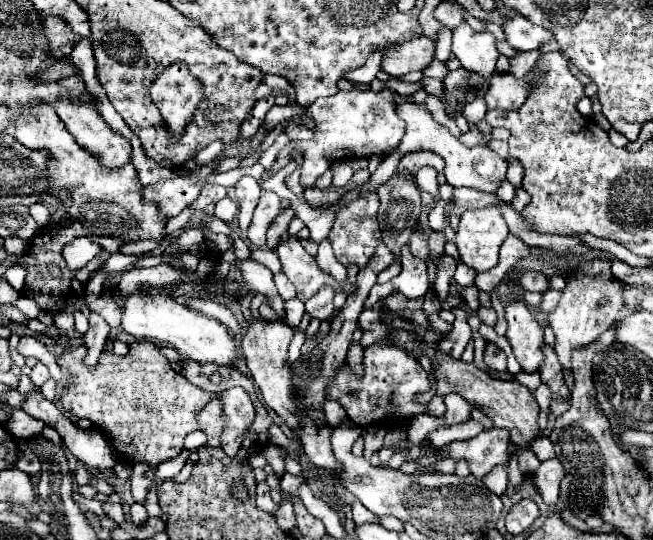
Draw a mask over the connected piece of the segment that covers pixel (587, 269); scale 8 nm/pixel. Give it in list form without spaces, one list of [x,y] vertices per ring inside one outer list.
[[[590,258],[580,260],[574,268],[574,278],[566,278],[566,288],[562,290],[562,298],[558,306],[548,314],[548,322],[556,334],[556,354],[564,368],[570,368],[570,352],[576,348],[584,348],[594,342],[604,330],[616,322],[618,314],[624,310],[622,302],[622,282],[614,278],[610,272],[612,262],[606,258]]]

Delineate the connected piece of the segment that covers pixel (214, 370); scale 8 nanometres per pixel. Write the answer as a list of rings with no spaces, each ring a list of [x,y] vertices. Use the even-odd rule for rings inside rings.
[[[186,362],[182,368],[184,376],[198,388],[208,390],[208,392],[222,392],[232,386],[244,386],[244,390],[250,394],[252,402],[256,408],[264,408],[260,396],[256,394],[254,384],[238,370],[238,368],[228,368],[228,366],[216,366],[216,364],[196,364],[196,362]]]

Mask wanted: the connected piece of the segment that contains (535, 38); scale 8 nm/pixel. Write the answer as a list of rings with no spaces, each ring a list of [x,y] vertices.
[[[502,8],[502,14],[506,14],[506,22],[502,24],[502,30],[506,42],[514,50],[536,50],[544,42],[552,40],[552,32],[530,22],[528,18],[522,18],[522,14],[516,14],[516,10]]]

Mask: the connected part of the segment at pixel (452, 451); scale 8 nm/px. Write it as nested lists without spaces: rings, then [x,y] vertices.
[[[492,428],[488,432],[480,432],[476,438],[470,438],[464,442],[450,442],[440,450],[444,454],[450,454],[456,460],[466,458],[470,464],[470,472],[476,478],[482,478],[492,470],[492,466],[508,464],[510,460],[508,440],[510,440],[510,434],[506,430]]]

